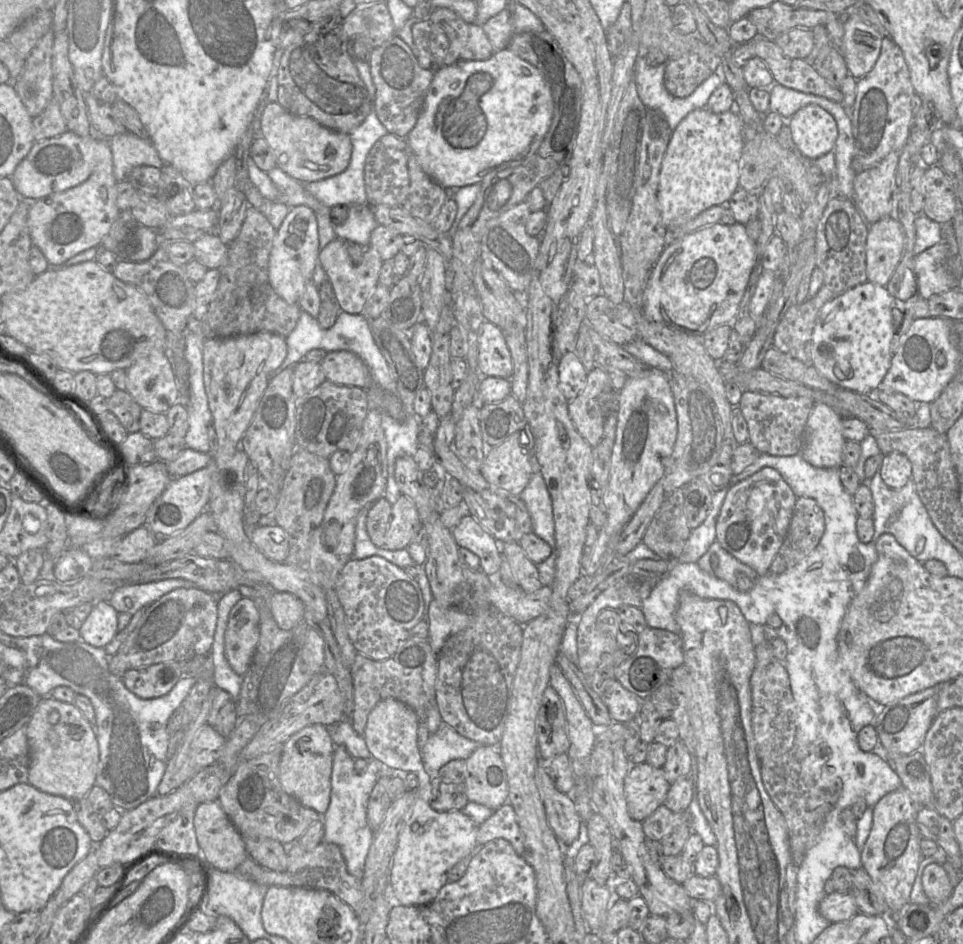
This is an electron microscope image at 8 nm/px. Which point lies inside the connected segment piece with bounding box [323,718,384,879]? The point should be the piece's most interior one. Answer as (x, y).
(345, 822)

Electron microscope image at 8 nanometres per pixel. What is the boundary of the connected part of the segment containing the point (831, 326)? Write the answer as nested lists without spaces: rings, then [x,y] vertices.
[[[870,281],[825,303],[812,333],[813,366],[838,387],[874,394],[891,365],[894,310],[887,288]]]

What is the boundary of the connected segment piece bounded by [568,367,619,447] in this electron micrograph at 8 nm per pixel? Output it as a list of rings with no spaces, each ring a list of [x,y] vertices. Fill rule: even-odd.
[[[594,367],[587,374],[583,391],[568,401],[568,414],[578,433],[591,447],[595,447],[603,439],[605,420],[611,413],[618,412],[618,405],[619,392],[613,388],[608,373]]]

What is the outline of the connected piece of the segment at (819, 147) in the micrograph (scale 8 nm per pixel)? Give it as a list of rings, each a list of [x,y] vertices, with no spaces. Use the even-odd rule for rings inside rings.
[[[810,104],[787,120],[798,151],[815,160],[834,150],[838,127],[834,117],[822,107]]]

